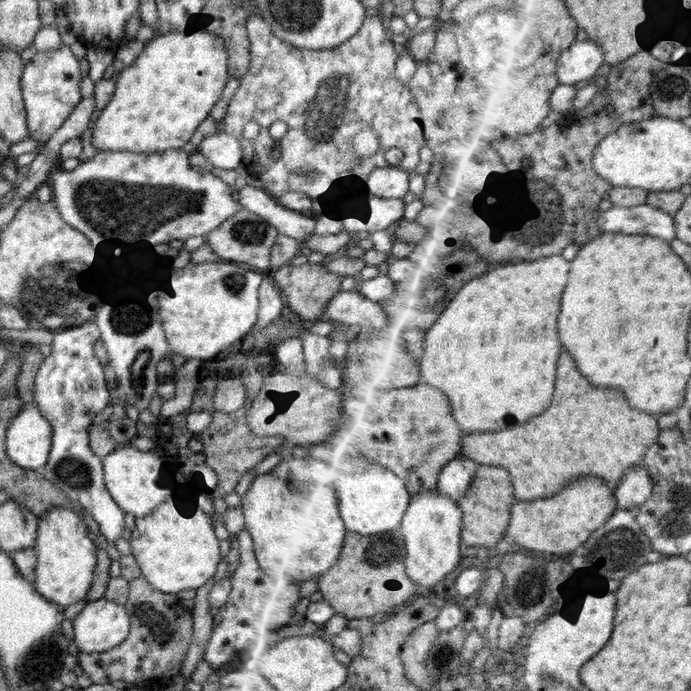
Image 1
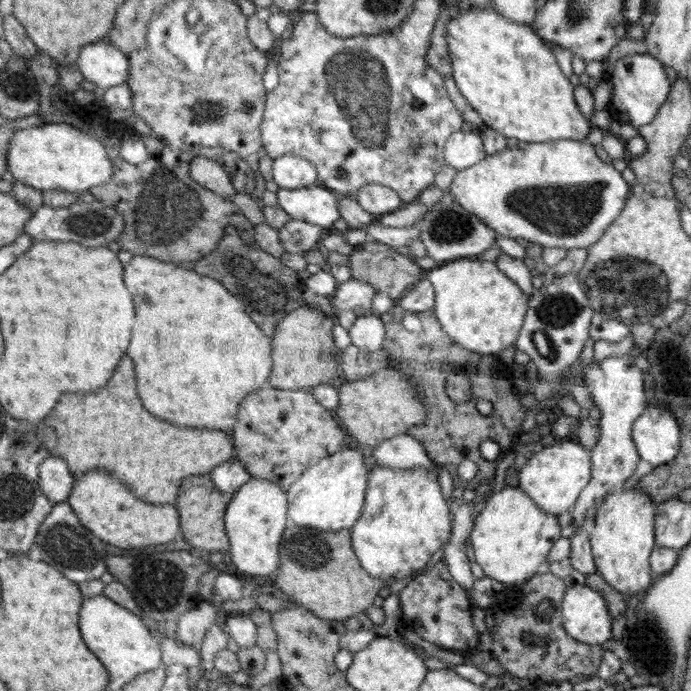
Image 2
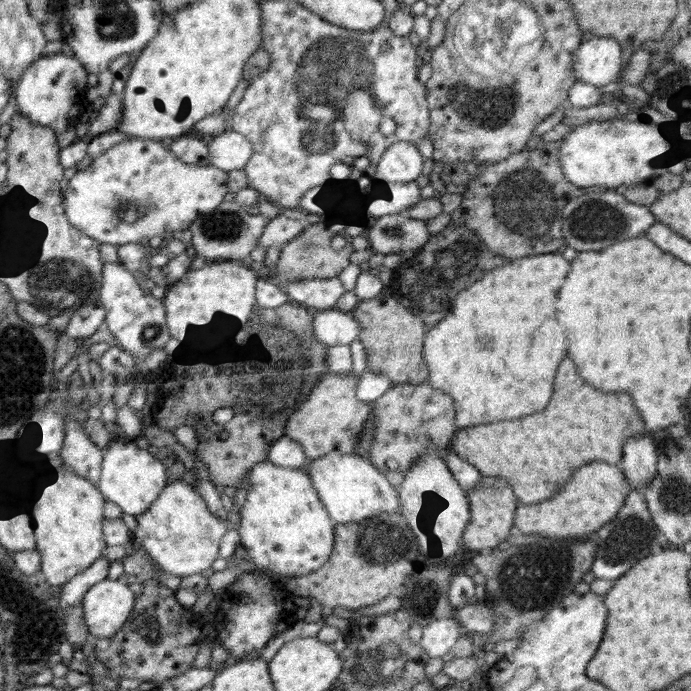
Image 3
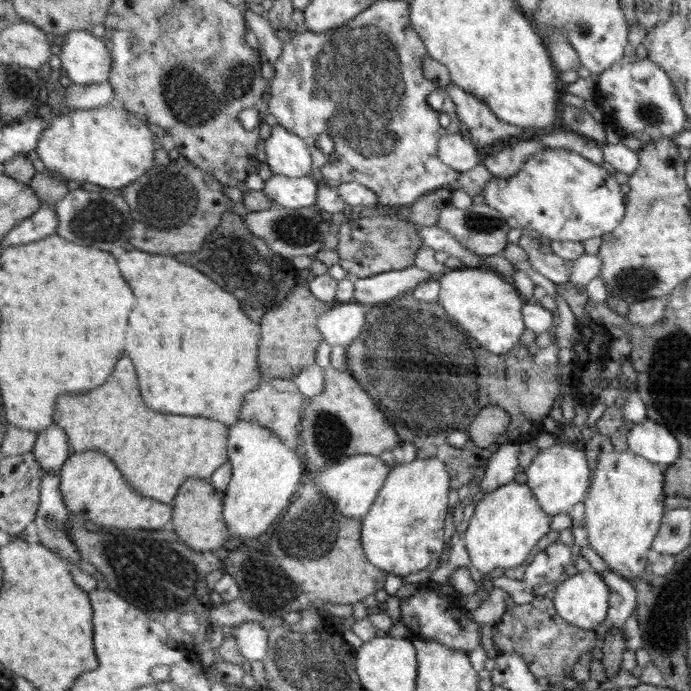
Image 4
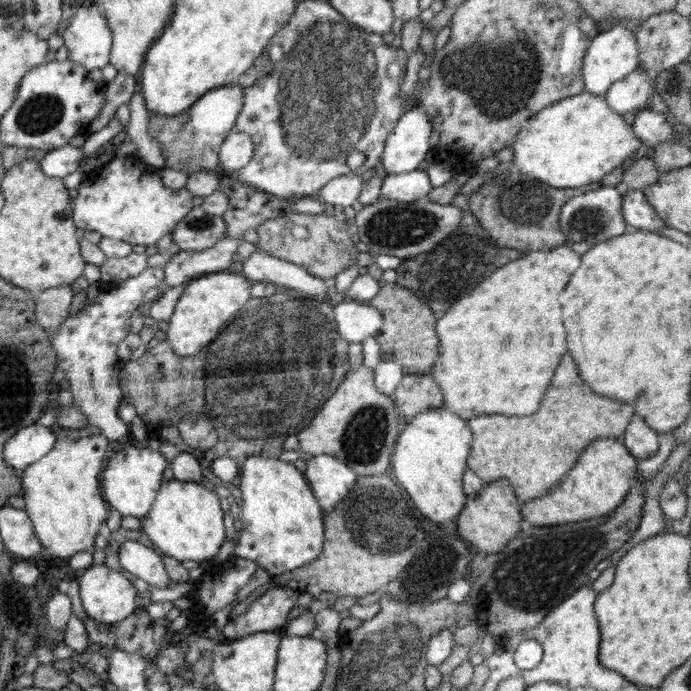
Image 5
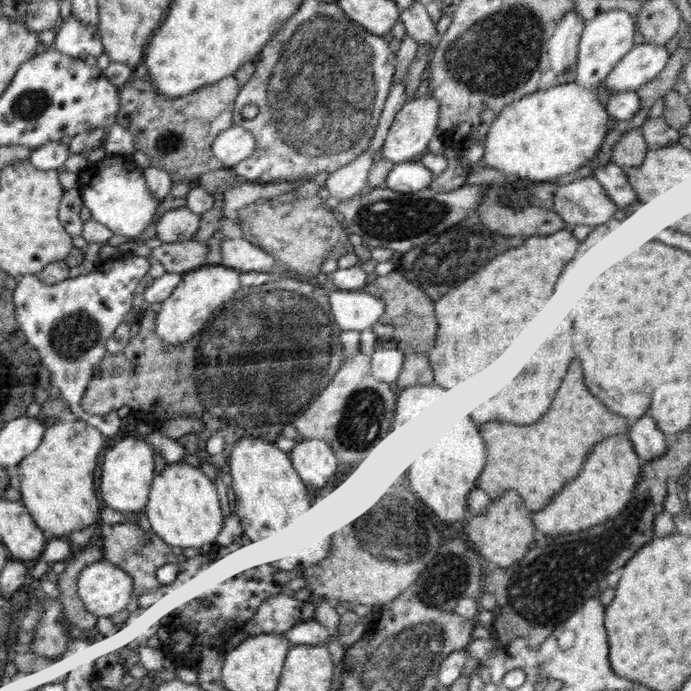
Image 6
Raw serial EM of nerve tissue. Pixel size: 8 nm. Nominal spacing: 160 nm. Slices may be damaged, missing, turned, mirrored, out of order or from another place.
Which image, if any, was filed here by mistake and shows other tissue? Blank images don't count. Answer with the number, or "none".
none

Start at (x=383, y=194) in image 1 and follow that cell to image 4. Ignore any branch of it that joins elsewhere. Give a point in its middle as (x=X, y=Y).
(x=286, y=156)

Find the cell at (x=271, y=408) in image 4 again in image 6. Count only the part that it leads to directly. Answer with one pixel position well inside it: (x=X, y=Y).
(x=417, y=371)

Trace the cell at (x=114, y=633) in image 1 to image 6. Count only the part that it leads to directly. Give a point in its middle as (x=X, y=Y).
(x=104, y=589)

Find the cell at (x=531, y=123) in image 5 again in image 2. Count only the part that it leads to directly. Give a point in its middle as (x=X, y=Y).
(x=47, y=157)

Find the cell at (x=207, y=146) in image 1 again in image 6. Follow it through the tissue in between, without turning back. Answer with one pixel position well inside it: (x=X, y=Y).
(x=234, y=146)

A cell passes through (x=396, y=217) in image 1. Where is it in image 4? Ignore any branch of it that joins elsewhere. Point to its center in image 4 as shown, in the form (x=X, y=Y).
(x=292, y=193)

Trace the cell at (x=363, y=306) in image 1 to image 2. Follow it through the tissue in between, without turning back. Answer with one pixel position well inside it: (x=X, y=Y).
(x=354, y=296)

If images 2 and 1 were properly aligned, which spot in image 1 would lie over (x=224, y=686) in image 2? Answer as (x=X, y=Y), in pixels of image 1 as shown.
(x=468, y=681)

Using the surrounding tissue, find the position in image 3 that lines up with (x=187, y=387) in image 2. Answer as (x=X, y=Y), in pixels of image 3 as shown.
(x=503, y=387)

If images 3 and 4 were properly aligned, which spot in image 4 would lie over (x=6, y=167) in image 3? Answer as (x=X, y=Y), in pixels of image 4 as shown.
(x=684, y=167)

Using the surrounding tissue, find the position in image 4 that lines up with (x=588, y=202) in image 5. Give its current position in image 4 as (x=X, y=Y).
(x=102, y=202)

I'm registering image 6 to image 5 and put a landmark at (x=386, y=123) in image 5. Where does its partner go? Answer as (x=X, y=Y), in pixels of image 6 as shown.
(x=383, y=119)

